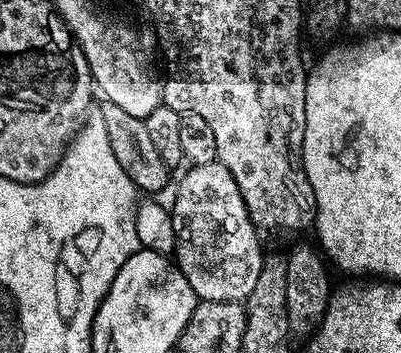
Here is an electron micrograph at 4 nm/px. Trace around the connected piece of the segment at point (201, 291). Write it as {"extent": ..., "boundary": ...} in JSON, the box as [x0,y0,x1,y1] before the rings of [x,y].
{"extent":[172,161,263,302],"boundary":[[[220,161],[190,166],[187,174],[178,182],[172,205],[172,224],[176,232],[173,257],[177,266],[184,272],[192,292],[201,301],[228,300],[242,302],[256,288],[258,268],[263,261],[262,246],[258,243],[259,231],[255,230],[248,212],[244,208],[244,196],[236,188],[232,172]]]}

